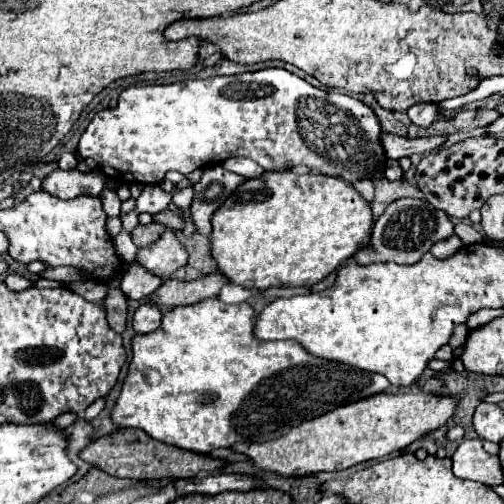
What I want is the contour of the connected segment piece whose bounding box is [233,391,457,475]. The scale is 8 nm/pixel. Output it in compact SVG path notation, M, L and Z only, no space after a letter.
M377 393L351 405L343 405L317 419L293 427L287 435L267 443L239 443L233 449L251 457L259 469L281 475L305 475L319 471L341 471L357 463L379 459L405 449L409 443L443 427L457 409L455 397L437 393Z

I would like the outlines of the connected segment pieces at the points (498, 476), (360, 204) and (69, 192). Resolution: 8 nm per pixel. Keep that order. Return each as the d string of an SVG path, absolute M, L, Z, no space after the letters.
M483 439L463 441L453 455L453 473L459 479L479 481L483 485L501 485L503 473L499 459L483 449Z
M291 169L271 173L265 171L257 179L247 179L235 189L235 193L215 211L211 219L211 249L217 259L219 271L233 283L245 289L267 287L311 287L329 273L333 273L341 261L353 257L357 249L363 249L371 241L373 213L371 203L365 201L351 183L341 177L329 177L323 173L295 173Z
M55 169L43 179L41 191L51 193L59 199L73 199L77 195L99 195L107 187L107 177L103 173L81 173L77 169Z

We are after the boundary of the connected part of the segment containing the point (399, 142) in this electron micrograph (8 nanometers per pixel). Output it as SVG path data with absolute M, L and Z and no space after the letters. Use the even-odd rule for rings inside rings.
M383 133L383 137L379 137L383 151L387 153L389 159L401 159L401 157L409 157L413 153L427 153L435 147L439 147L445 137L421 137L421 139L409 139L409 137L399 137L399 135L391 135L391 133Z

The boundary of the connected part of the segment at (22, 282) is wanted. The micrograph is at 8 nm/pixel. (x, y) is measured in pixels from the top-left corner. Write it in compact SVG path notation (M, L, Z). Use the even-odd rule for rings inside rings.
M9 273L9 275L5 277L5 285L7 285L11 291L21 291L21 289L27 289L27 287L31 287L33 283L31 283L27 277L23 277L23 275Z

